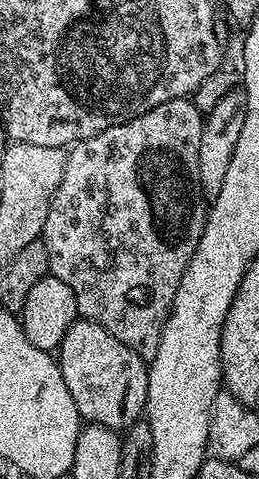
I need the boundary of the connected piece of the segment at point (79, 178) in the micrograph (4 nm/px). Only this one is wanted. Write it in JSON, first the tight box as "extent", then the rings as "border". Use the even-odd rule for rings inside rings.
{"extent":[43,97,207,363],"border":[[[176,97],[167,103],[159,103],[159,107],[151,107],[151,111],[127,123],[107,127],[107,131],[99,131],[99,135],[91,139],[78,141],[68,150],[69,158],[67,167],[63,171],[63,179],[59,179],[59,187],[47,211],[43,240],[47,247],[50,274],[63,279],[63,283],[67,283],[71,291],[75,291],[77,312],[84,320],[93,321],[99,327],[103,327],[103,331],[115,335],[119,343],[131,347],[131,351],[135,351],[135,355],[142,357],[146,363],[153,361],[155,351],[159,351],[159,339],[163,335],[163,327],[169,318],[169,308],[173,305],[175,291],[179,291],[179,279],[183,279],[183,271],[187,271],[191,263],[191,255],[195,255],[195,247],[199,247],[199,239],[203,235],[207,198],[196,179],[199,175],[199,135],[202,120],[203,115],[193,106],[189,97]]]}

